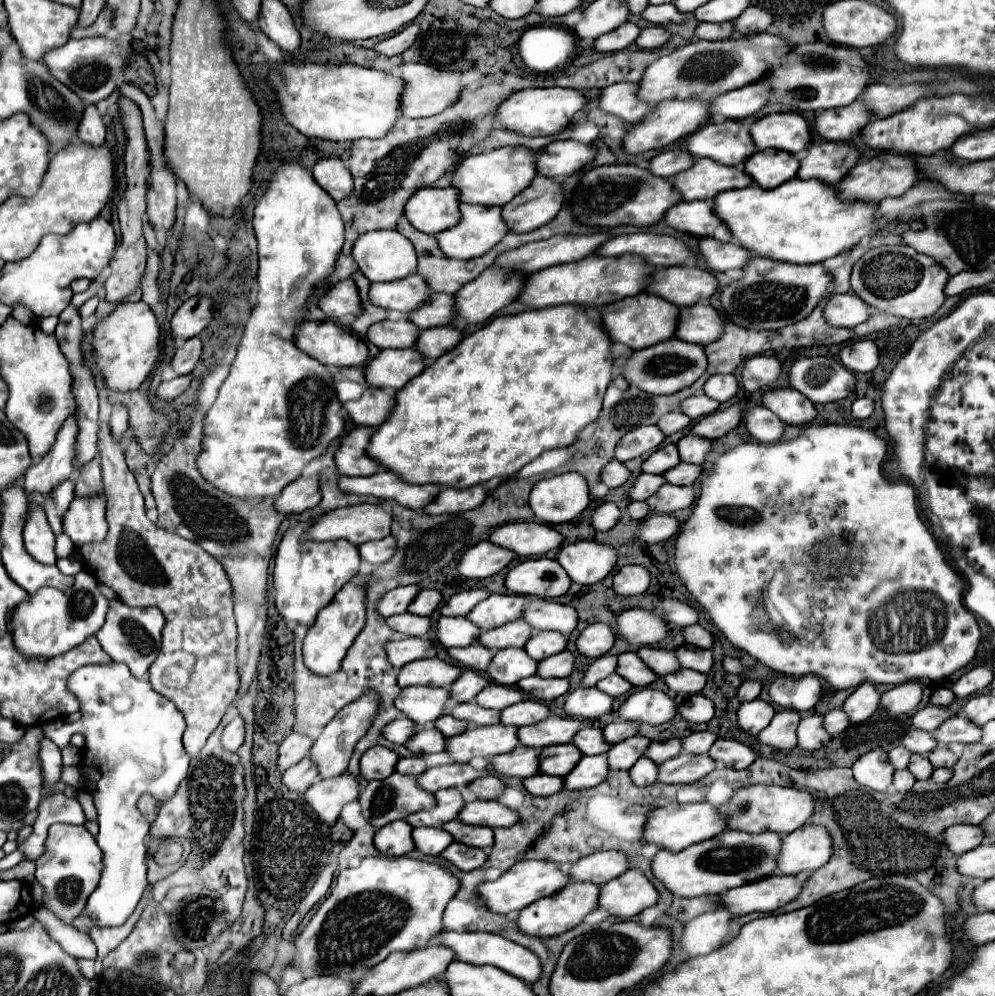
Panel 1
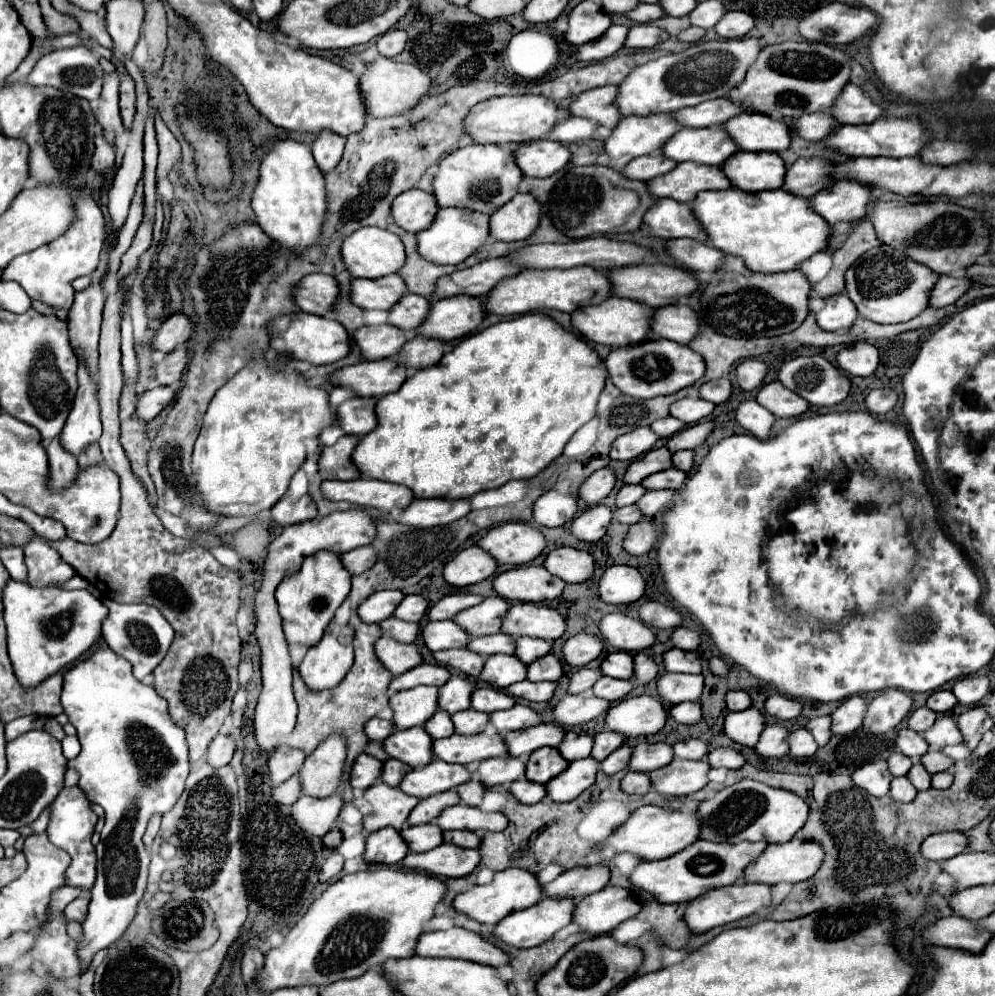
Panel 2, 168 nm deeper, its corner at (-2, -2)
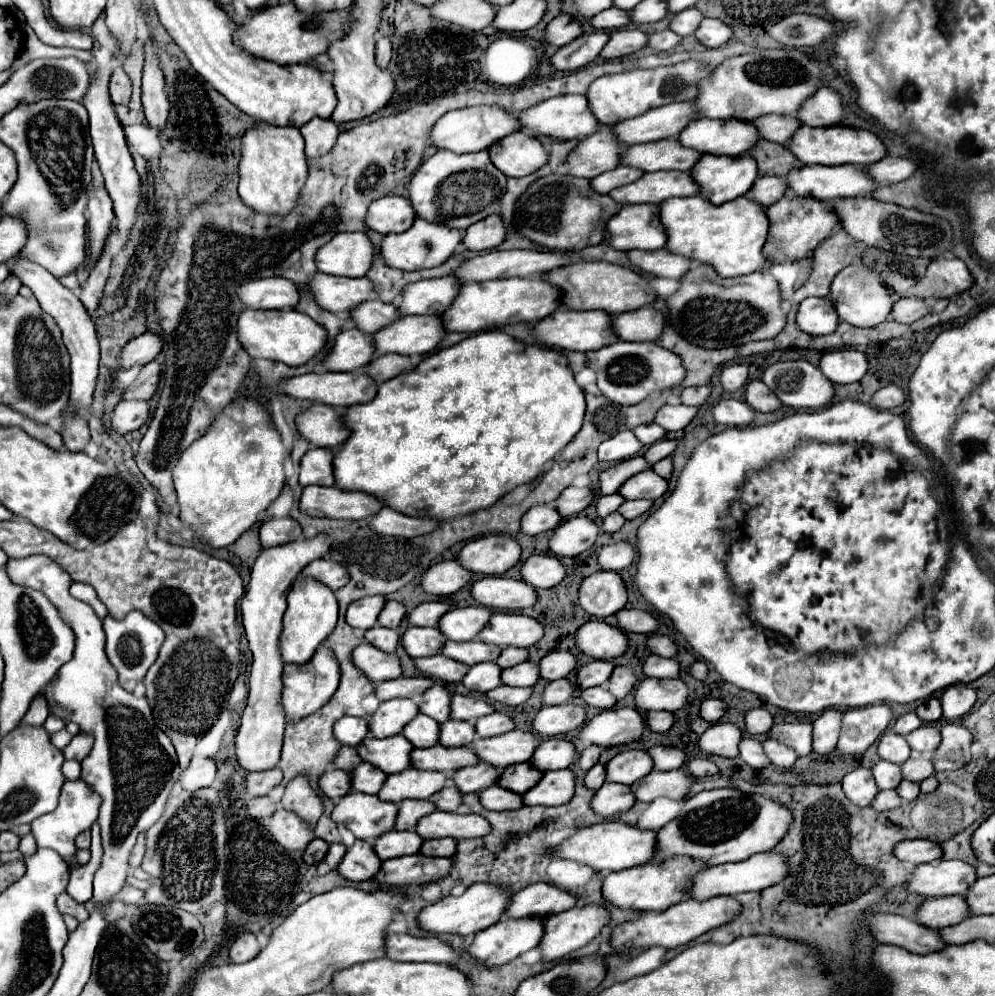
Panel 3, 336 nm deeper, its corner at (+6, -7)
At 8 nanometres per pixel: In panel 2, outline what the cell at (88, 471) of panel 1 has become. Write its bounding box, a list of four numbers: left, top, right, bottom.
[79,443,103,469]

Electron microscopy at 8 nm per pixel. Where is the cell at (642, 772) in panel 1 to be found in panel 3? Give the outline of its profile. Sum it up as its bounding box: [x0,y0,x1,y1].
[591,782,635,816]

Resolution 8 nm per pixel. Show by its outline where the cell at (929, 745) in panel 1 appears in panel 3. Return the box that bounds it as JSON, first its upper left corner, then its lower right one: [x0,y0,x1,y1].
[877,732,911,764]

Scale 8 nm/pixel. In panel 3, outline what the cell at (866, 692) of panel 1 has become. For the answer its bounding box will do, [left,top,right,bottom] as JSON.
[813,710,841,754]

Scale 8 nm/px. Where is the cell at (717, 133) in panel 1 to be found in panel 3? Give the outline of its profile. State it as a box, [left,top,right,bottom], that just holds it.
[621,138,703,172]

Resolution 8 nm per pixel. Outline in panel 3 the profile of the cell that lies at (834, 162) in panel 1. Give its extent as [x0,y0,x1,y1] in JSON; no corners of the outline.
[747,176,789,208]

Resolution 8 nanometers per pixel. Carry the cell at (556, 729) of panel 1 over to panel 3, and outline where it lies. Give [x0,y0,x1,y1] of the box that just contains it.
[473,730,539,768]

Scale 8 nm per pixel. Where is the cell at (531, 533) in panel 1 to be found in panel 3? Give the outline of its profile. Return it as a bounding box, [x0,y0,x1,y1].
[459,534,521,576]

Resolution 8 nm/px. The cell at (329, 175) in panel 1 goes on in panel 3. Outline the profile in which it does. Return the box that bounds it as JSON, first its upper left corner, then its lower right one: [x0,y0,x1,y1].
[301,118,339,158]

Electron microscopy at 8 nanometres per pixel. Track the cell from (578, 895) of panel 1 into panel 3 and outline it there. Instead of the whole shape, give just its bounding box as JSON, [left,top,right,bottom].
[467,916,545,966]

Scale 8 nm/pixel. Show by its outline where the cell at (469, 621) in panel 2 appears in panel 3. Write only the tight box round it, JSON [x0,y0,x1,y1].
[437,606,491,642]

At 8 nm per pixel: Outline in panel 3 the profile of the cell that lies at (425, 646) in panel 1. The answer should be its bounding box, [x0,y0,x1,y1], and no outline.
[353,644,401,682]

